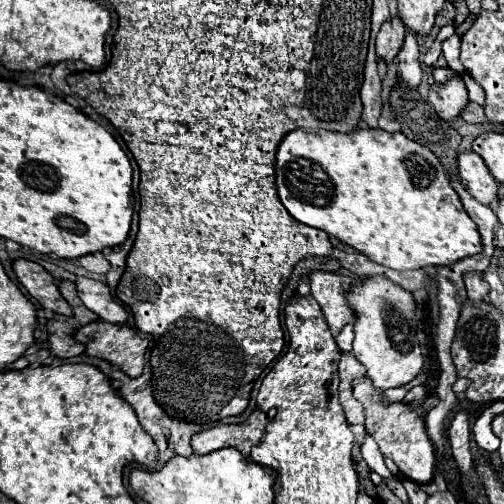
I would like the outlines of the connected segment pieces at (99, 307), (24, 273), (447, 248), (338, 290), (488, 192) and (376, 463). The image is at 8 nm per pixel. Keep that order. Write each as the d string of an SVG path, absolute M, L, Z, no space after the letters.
M77 278L77 292L83 304L95 312L101 320L111 322L111 324L125 324L127 322L127 312L121 304L113 302L113 296L109 292L109 286L91 280L91 278Z
M19 258L19 260L15 260L13 270L15 270L19 282L25 286L25 290L43 308L49 308L49 310L53 310L57 314L63 314L63 316L71 316L71 308L65 302L65 298L61 296L55 278L43 266L39 266L37 262Z
M381 128L353 130L349 134L293 130L279 144L275 170L279 198L295 220L327 232L381 266L393 270L447 266L483 252L479 230L451 188L437 156L401 132L391 134Z
M313 272L311 276L311 294L319 302L333 336L345 324L353 322L353 310L345 300L345 294L351 288L351 278L337 272Z
M461 152L457 158L457 168L461 184L475 200L487 206L497 200L497 182L489 176L485 162L475 152Z
M369 434L365 436L365 444L361 446L361 454L363 454L365 462L369 464L369 468L371 468L373 472L377 472L379 476L383 476L385 480L389 480L389 478L397 478L397 476L391 474L391 472L387 470L387 466L383 464L383 454L379 452L375 440L373 440Z

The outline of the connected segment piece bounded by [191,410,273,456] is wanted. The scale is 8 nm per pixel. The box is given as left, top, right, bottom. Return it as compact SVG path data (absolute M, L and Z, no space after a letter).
M253 410L247 422L243 424L221 424L209 430L203 430L199 434L193 434L191 446L195 454L209 454L219 448L233 446L237 448L243 456L249 456L251 448L259 444L265 426L273 418L273 412L263 412L263 410Z

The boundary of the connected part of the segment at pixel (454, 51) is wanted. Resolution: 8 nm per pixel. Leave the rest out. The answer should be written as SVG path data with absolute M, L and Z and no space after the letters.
M453 34L449 36L445 42L443 42L443 56L447 60L447 66L457 72L457 74L463 74L465 72L465 66L461 64L459 60L459 42L461 42L461 36L459 34Z

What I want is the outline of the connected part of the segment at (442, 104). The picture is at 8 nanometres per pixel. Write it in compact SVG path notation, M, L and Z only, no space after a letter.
M459 76L447 80L445 84L431 84L429 88L429 102L435 108L435 112L451 122L467 104L467 88Z

